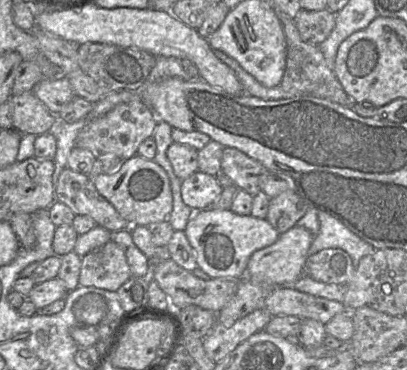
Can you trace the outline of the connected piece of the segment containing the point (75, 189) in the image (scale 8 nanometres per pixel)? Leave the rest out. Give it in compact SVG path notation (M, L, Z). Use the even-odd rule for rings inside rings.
M66 167L58 177L55 199L55 201L67 205L75 215L90 216L95 220L97 225L111 232L135 227L130 226L129 223L120 216L114 206L97 191L89 175L75 172L68 167Z

